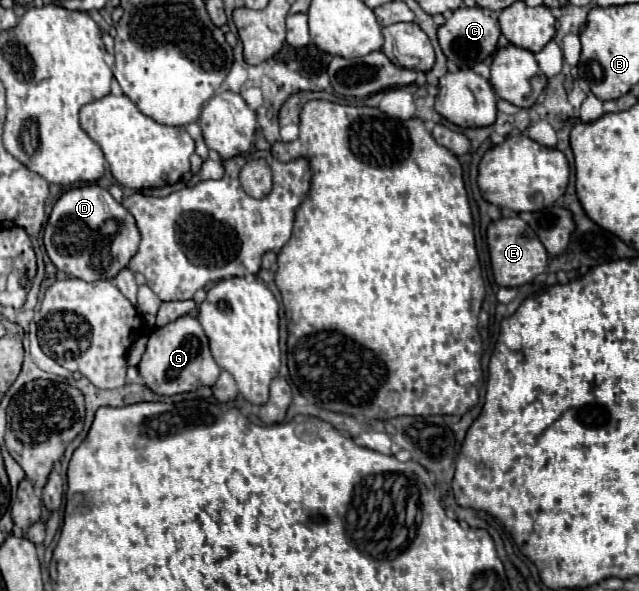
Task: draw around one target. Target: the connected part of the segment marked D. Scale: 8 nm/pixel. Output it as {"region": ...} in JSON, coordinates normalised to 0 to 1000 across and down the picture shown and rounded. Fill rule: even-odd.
{"region":[[[136,311],[99,325],[86,342],[67,389],[67,413],[92,460],[133,477],[174,474],[186,457],[199,453],[199,443],[211,430],[218,389],[205,362],[164,318]]]}

